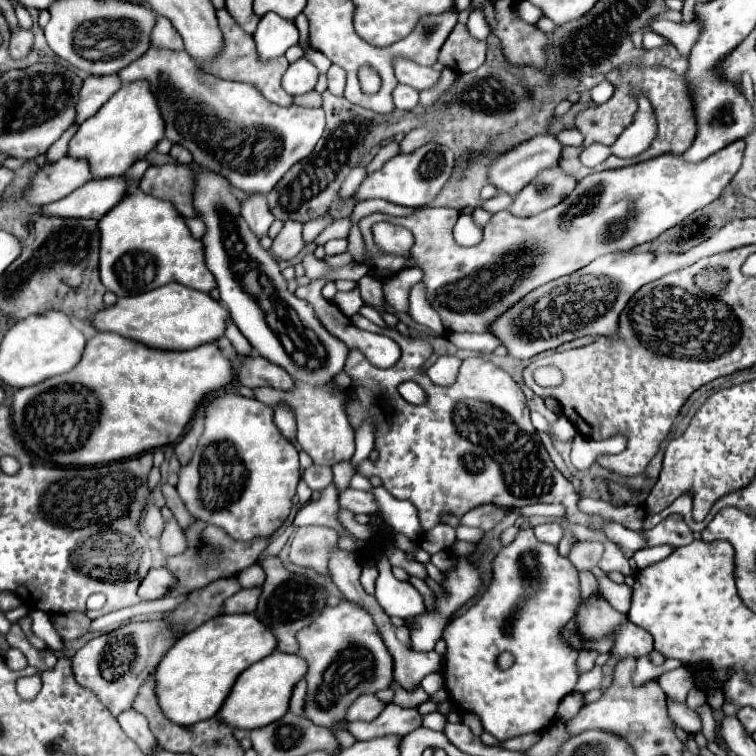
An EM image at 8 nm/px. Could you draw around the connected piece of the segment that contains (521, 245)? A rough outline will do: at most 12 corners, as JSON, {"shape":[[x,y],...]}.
{"shape":[[745,140],[582,178],[536,216],[458,246],[452,208],[366,216],[414,234],[450,332],[486,332],[542,284],[650,242],[714,202]]}

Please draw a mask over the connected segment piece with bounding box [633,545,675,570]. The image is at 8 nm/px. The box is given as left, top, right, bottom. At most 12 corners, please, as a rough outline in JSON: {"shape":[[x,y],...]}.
{"shape":[[661,545],[635,552],[639,570],[669,556],[674,547]]}

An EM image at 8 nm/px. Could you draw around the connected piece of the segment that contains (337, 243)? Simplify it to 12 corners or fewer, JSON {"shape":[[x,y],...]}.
{"shape":[[330,240],[326,248],[328,256],[348,252],[346,240]]}

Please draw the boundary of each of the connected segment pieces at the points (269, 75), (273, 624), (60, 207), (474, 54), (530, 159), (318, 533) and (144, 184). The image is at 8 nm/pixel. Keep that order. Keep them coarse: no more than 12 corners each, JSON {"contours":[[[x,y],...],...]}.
{"contours":[[[226,22],[226,46],[208,66],[216,78],[252,84],[266,100],[292,106],[280,86],[284,56],[260,60],[254,38]],[[284,568],[266,572],[256,616],[276,634],[278,650],[298,652],[296,632],[326,608],[316,580]],[[126,178],[90,180],[46,204],[46,216],[100,220],[128,192]],[[456,24],[438,60],[454,72],[474,72],[486,58],[486,40]],[[534,136],[492,160],[488,182],[518,194],[542,168],[558,166],[562,146]],[[326,526],[296,530],[290,560],[326,574],[338,534]],[[186,164],[150,166],[144,194],[168,200],[184,218],[192,208],[194,176]]]}

